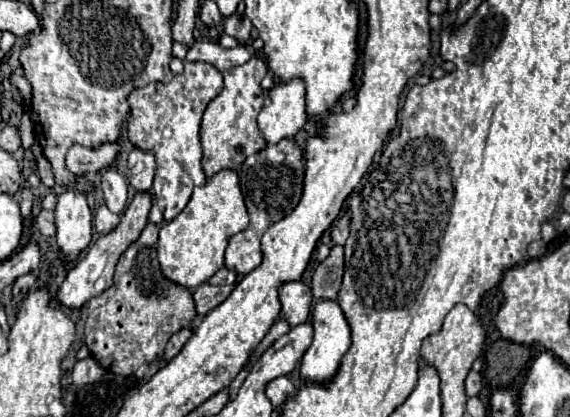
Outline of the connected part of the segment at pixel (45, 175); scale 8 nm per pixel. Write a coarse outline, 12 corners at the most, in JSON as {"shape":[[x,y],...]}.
{"shape":[[38,143],[32,145],[40,181],[46,187],[54,187],[52,167],[42,155]]}

